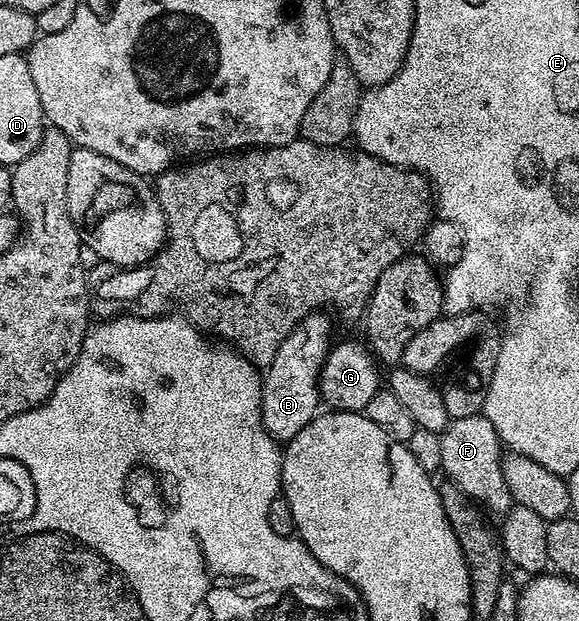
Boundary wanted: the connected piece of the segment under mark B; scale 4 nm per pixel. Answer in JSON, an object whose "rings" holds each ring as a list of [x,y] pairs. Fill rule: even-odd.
{"rings":[[[316,312],[305,316],[298,326],[277,348],[277,356],[265,367],[262,375],[261,420],[267,434],[276,443],[286,444],[305,424],[313,421],[321,406],[319,397],[319,373],[331,351],[331,322],[326,313]],[[319,406],[319,407],[318,407]]]}

